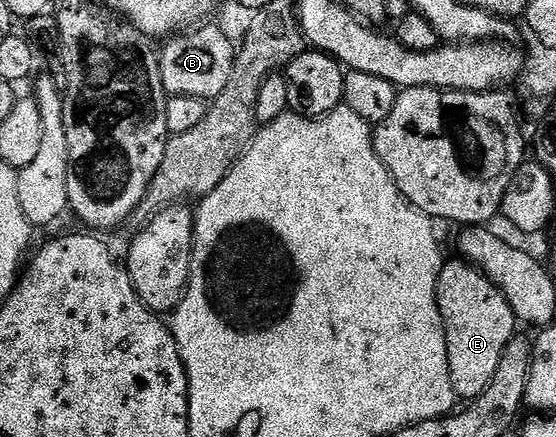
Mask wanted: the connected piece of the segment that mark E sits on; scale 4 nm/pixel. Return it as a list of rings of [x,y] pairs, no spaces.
[[[462,258],[444,262],[437,281],[437,297],[449,349],[449,377],[456,396],[473,401],[495,379],[505,345],[517,334],[517,320],[509,301],[479,268]]]

